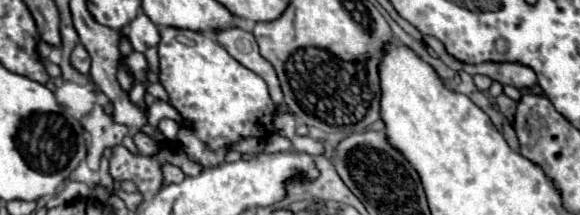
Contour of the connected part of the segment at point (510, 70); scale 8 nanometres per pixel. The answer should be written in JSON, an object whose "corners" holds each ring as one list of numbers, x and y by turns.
{"corners":[[484,62,484,64,464,64,464,72,470,76,484,74,504,86,516,86,516,88,532,88,536,84,536,74,522,64,496,64,496,62]]}

